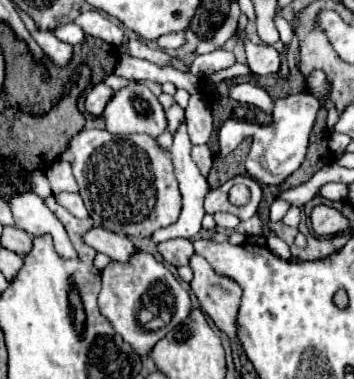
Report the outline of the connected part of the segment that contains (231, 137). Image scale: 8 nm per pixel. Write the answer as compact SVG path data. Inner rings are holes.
M300 92L300 94L290 94L286 98L278 98L274 102L274 122L270 126L262 126L250 120L242 118L228 118L218 134L220 140L220 154L226 156L230 154L246 136L252 136L252 148L246 158L246 170L248 174L258 180L260 184L268 186L278 186L282 184L292 172L300 168L306 156L308 148L308 136L312 132L312 126L316 122L316 114L320 110L318 100L310 92Z

